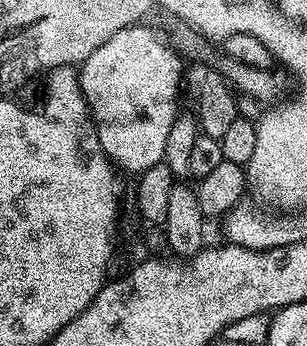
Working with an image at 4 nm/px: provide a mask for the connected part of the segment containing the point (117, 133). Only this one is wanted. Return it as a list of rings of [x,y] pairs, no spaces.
[[[147,26],[122,28],[77,68],[101,146],[120,173],[138,174],[162,164],[165,142],[181,115],[179,83],[184,57],[153,29],[143,27]]]

